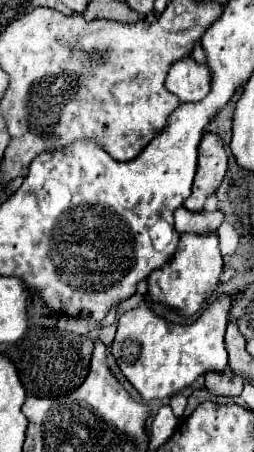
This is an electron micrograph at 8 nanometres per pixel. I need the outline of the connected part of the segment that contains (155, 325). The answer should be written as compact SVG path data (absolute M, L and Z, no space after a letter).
M220 296L198 316L198 320L194 320L194 324L168 322L156 316L146 302L124 312L112 342L112 356L116 358L120 372L144 400L164 400L188 388L200 374L222 372L228 366L224 332L230 304L232 296Z

